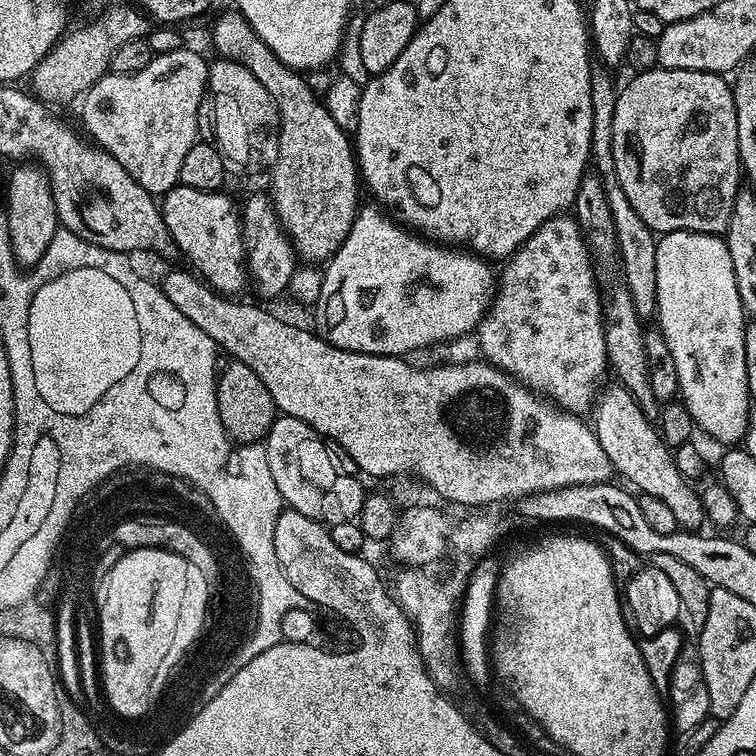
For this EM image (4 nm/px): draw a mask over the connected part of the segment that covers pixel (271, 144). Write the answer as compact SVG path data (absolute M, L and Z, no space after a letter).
M219 57L209 63L206 86L212 101L213 141L225 161L246 172L271 167L277 158L279 116L276 101L258 78L241 63Z

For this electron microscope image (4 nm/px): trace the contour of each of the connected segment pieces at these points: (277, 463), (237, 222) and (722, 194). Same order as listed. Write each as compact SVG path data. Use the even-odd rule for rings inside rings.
M282 414L272 423L262 443L266 450L266 462L269 463L270 474L273 475L274 484L278 487L281 501L287 507L304 516L317 520L324 519L330 524L341 524L342 521L356 520L359 517L364 505L366 489L358 482L357 477L340 476L336 479L330 456L326 453L324 440L312 427L306 425L301 419Z
M179 183L162 197L164 221L176 243L179 255L189 260L209 288L229 298L249 283L245 267L241 213L223 191L203 192Z
M655 66L647 70L640 70L635 73L636 77L629 82L628 85L621 87L616 93L616 105L614 106L614 126L613 126L613 156L614 165L617 170L618 183L622 186L622 191L626 194L626 198L630 200L630 206L637 211L638 217L642 218L642 222L656 234L666 232L711 232L713 234L724 234L728 231L728 223L730 222L730 214L734 210L734 202L736 196L742 190L742 169L740 166L740 151L738 150L738 114L736 113L736 103L734 102L734 94L732 93L733 85L728 84L723 75L719 72L703 72L702 70L678 70L677 68L661 68Z

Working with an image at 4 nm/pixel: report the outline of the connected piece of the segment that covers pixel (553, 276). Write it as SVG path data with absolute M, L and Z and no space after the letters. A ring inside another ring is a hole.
M571 215L550 218L525 244L507 257L504 273L499 273L492 303L480 320L480 352L487 363L508 373L531 391L547 398L566 412L584 414L593 407L601 387L600 379L609 371L604 337L604 301L596 282L596 269L584 235Z

